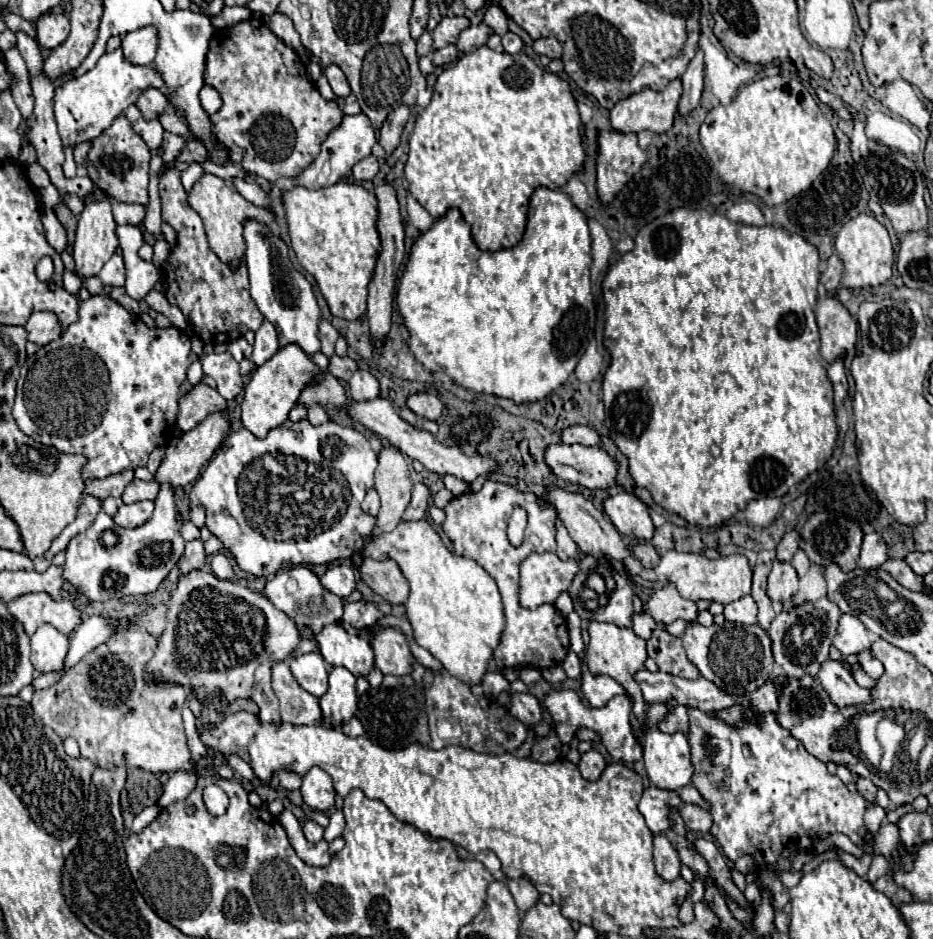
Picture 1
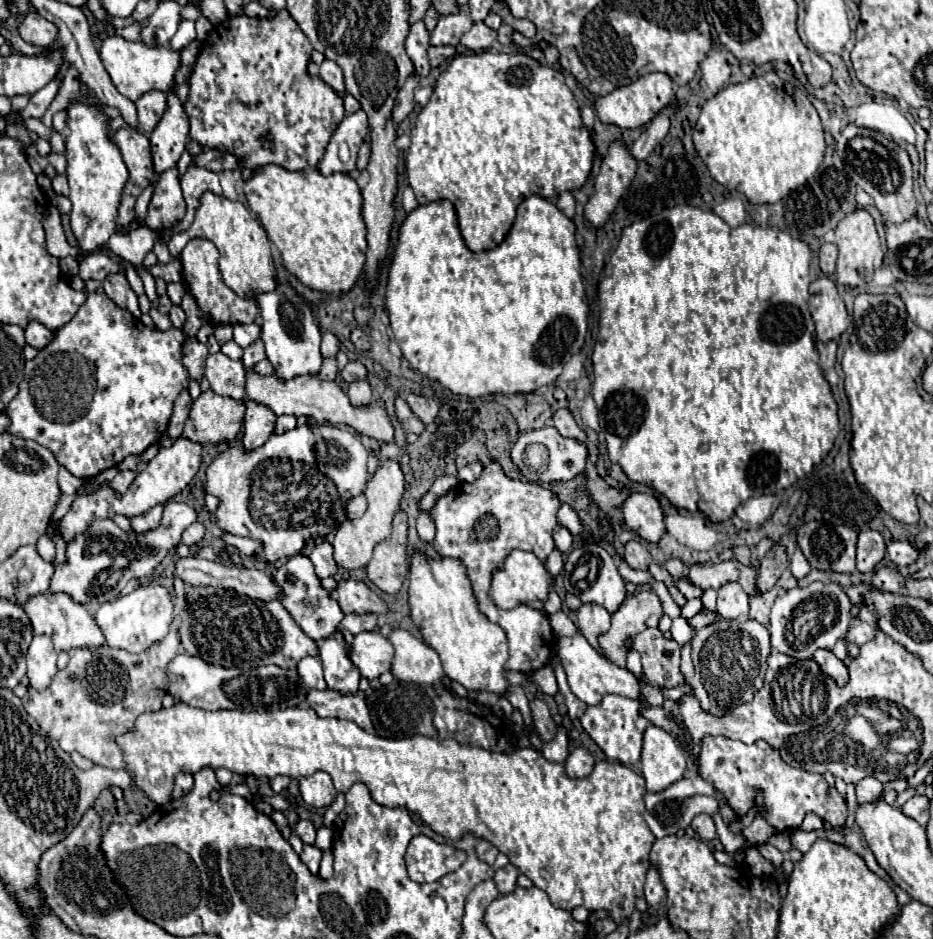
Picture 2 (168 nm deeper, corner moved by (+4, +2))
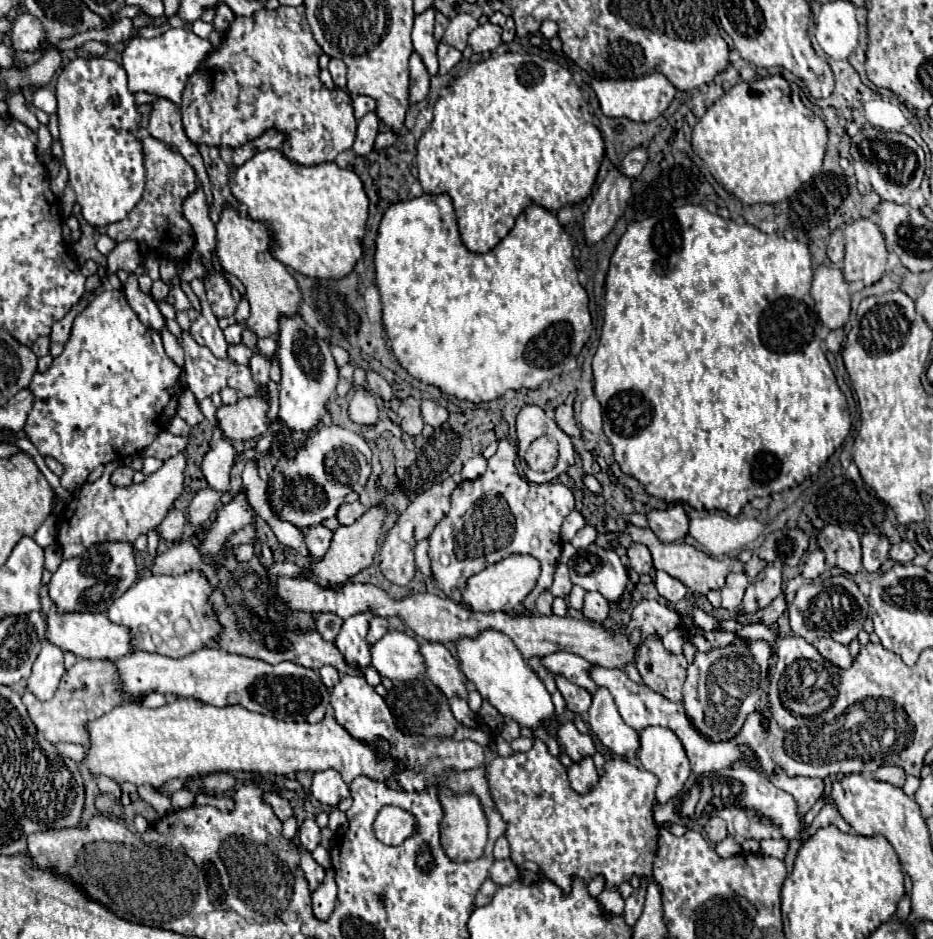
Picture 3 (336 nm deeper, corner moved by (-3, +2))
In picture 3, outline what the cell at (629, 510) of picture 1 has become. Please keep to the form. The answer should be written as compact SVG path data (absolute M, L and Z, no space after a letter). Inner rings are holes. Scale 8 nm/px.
M675 503L667 509L651 509L647 513L649 529L657 535L661 543L675 543L687 535L689 519L681 503Z

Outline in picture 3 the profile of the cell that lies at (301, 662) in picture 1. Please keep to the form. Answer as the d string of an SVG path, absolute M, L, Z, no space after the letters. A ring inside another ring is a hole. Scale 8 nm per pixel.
M323 665L319 669L319 675L321 675L321 681L327 689L331 689L331 687L335 687L335 683L339 683L339 671L331 665Z

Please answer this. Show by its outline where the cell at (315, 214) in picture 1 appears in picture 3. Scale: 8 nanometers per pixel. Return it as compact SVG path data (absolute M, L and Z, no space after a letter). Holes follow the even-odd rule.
M269 149L269 151L261 151L257 153L253 159L249 159L247 163L243 163L241 167L233 169L231 171L231 191L233 195L239 199L239 203L243 203L247 207L247 213L251 219L257 219L257 221L265 221L269 225L269 229L273 231L275 239L277 239L277 245L279 249L273 253L283 265L291 267L293 271L301 273L301 275L307 275L307 277L313 277L313 279L339 279L339 275L349 275L357 261L361 259L363 255L363 247L361 247L361 241L365 237L365 227L367 227L367 217L369 217L369 199L363 191L363 183L361 179L351 171L351 169L341 169L337 167L335 163L321 163L321 165L311 165L311 167L305 167L305 165L297 165L297 163L291 163L289 159L285 159L281 155L281 151L277 149Z

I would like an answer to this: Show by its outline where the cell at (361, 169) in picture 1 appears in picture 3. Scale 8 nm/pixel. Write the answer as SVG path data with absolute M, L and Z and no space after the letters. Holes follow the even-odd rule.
M391 131L379 133L377 139L375 139L375 149L387 149L387 147L391 147L395 141L397 141L397 135L395 135L395 133L391 133Z

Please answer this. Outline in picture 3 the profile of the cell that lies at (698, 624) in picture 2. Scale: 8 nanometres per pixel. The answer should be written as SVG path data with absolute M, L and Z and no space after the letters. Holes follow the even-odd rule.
M779 595L775 601L771 601L763 611L757 611L755 615L747 615L747 619L739 619L739 615L735 617L735 621L739 625L755 625L755 623L763 623L767 627L775 627L777 625L777 619L787 613L787 605L785 605L785 597Z

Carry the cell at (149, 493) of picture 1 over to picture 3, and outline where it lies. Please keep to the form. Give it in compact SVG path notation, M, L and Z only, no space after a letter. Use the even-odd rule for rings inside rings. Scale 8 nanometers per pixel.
M127 465L117 467L115 473L111 475L111 483L117 485L117 487L127 487L127 485L131 485L131 479L133 479L133 469L127 467Z

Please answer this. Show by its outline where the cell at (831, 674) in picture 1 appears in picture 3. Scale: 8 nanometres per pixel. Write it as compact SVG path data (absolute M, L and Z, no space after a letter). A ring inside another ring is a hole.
M823 637L823 639L819 639L819 641L815 643L815 647L817 647L817 651L819 651L825 659L829 659L831 663L835 663L837 667L847 669L847 667L851 667L851 663L853 663L853 659L851 659L851 655L849 655L849 649L847 649L845 645L841 645L841 643L833 641L833 639Z

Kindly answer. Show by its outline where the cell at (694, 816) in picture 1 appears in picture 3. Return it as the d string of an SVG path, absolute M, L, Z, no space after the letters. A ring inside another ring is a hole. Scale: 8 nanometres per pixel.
M719 817L709 819L709 823L705 825L705 831L707 831L707 837L709 837L713 843L719 843L719 841L723 841L723 839L727 837L725 823L723 823L723 819L719 819Z

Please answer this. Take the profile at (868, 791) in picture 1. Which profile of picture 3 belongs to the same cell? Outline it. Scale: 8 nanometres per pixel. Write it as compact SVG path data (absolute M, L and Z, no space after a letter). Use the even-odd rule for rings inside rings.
M879 767L873 773L873 779L879 779L881 783L891 783L893 787L903 787L905 773L901 767Z

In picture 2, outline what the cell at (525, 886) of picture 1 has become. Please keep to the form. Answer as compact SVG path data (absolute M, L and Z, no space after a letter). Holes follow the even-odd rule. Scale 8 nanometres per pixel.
M506 865L506 867L502 867L502 869L498 869L498 871L494 873L492 881L496 883L498 891L500 891L502 895L506 895L508 891L512 891L512 889L516 887L516 877L518 877L518 869L516 869L514 865Z

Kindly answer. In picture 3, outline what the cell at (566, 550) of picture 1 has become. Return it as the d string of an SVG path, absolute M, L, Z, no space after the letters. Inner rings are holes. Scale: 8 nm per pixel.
M559 563L557 569L555 569L555 579L553 579L553 585L551 585L551 593L555 597L565 597L565 595L569 595L571 587L573 585L569 581L569 567L563 565L563 563Z

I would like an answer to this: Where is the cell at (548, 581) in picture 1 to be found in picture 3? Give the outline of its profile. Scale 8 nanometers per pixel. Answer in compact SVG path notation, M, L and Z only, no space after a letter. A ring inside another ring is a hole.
M511 553L505 559L497 561L495 565L485 567L479 575L473 575L467 581L467 589L463 593L463 603L471 605L473 611L481 611L481 613L491 613L491 611L507 611L507 613L511 613L535 589L539 573L541 573L539 561L533 555Z

